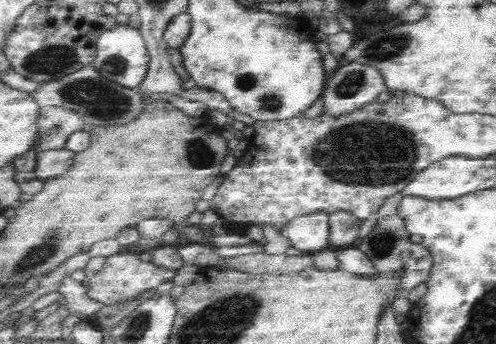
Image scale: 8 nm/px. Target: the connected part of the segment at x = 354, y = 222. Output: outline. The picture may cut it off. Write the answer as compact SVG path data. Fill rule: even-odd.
M332 212L328 215L329 247L338 249L354 246L361 223L362 221L350 212Z

